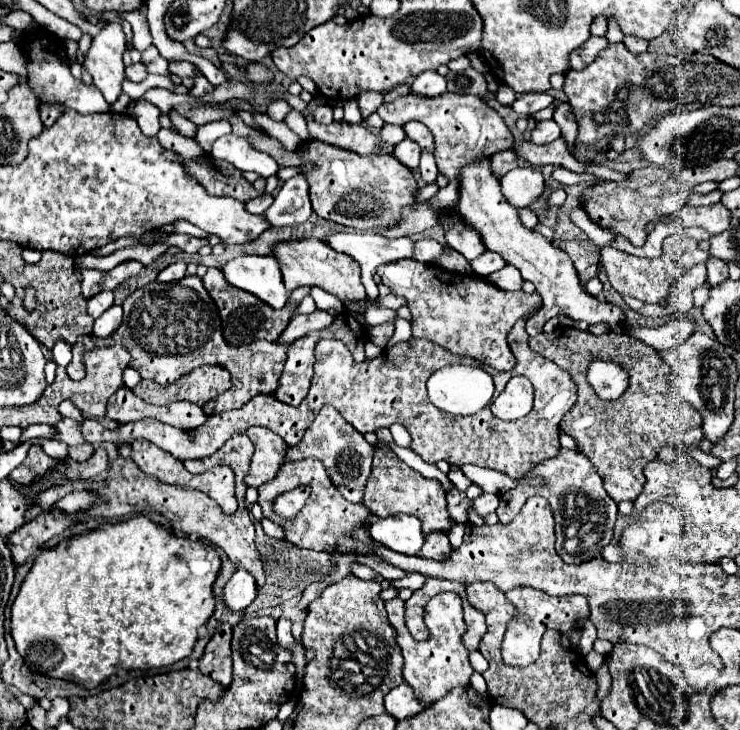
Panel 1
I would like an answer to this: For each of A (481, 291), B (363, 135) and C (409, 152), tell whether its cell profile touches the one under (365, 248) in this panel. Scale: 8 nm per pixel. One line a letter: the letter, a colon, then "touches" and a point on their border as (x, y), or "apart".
A: touches (391, 262)
B: apart
C: apart

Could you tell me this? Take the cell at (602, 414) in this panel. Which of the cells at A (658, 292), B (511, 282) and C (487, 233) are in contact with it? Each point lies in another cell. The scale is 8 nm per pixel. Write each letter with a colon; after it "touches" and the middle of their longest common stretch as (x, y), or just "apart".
A: apart
B: apart
C: touches (617, 331)

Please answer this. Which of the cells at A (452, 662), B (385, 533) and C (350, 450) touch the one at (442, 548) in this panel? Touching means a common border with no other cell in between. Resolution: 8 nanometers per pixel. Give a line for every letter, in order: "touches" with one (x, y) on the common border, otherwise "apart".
A: apart
B: touches (421, 545)
C: apart

